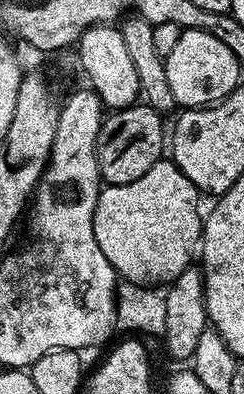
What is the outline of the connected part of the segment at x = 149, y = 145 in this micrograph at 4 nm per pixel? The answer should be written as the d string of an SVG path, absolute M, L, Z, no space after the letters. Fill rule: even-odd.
M136 102L130 108L121 108L104 115L103 125L97 138L97 162L99 175L108 185L137 182L146 174L153 162L164 159L164 117L145 102Z

